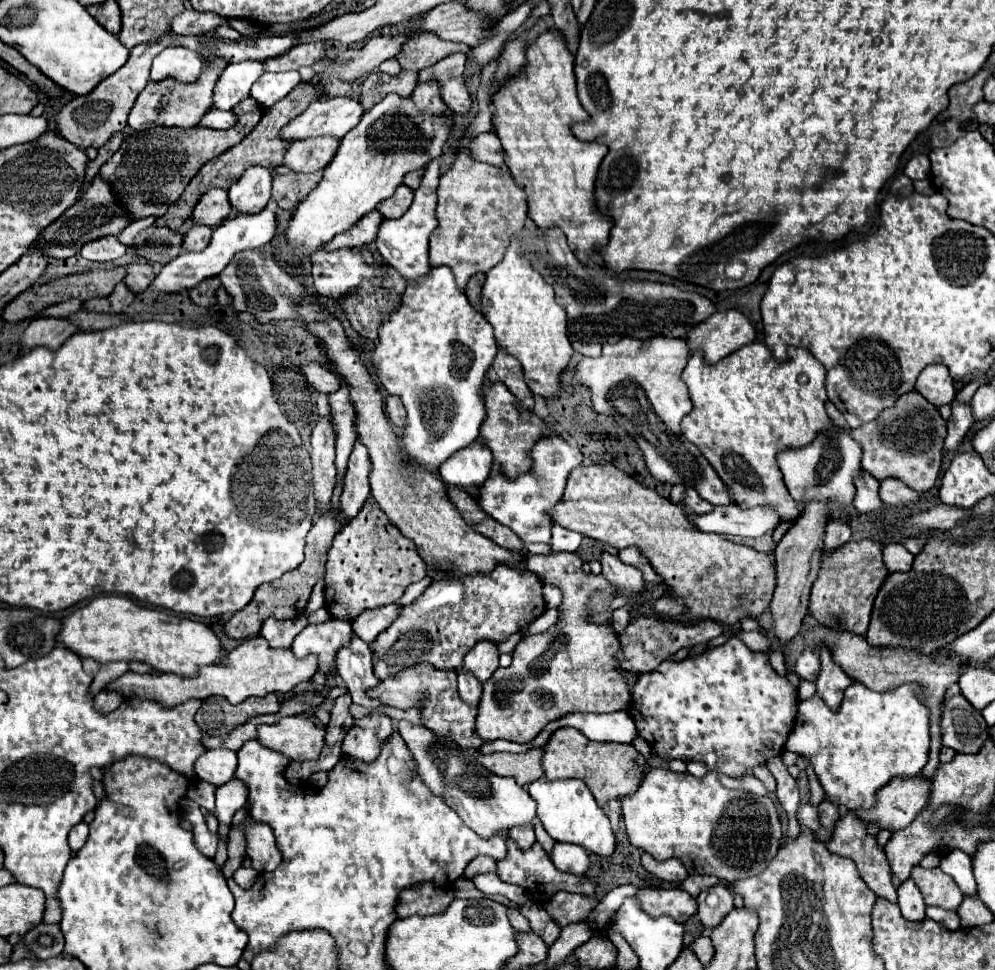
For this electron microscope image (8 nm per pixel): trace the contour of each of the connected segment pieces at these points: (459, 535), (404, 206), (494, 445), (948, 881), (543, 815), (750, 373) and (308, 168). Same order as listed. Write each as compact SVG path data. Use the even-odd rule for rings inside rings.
M318 302L316 306L300 304L298 308L310 332L318 340L322 340L322 344L326 344L326 350L330 352L330 356L334 356L338 364L338 372L342 372L342 378L346 380L346 384L350 384L354 406L358 406L358 440L366 444L372 460L372 474L370 474L372 498L386 512L390 522L396 524L404 532L404 536L408 536L416 544L422 560L428 566L428 576L432 580L446 580L452 576L462 578L472 574L488 574L498 564L508 564L516 570L526 570L524 568L526 556L500 548L498 544L490 542L486 536L474 532L474 528L464 522L458 508L450 502L442 480L434 478L428 472L422 472L418 480L406 480L406 476L398 472L398 438L392 432L388 418L384 414L384 400L376 390L358 352L350 352L350 344L346 344L342 322L338 318L326 320L320 314L320 310L328 314L328 308L324 308Z
M400 184L394 192L394 196L390 196L390 200L384 200L384 204L378 206L378 212L384 216L384 218L400 218L412 204L412 196L414 196L414 190L410 190L408 186Z
M500 380L484 384L482 398L486 404L486 420L480 426L480 442L492 450L496 472L500 472L512 480L518 478L520 474L528 474L532 470L530 452L540 438L556 432L554 422L548 422L548 420L536 416L532 410L522 408L520 402L516 400L516 396Z
M914 866L912 880L918 884L918 888L924 896L924 902L928 906L956 910L964 900L964 894L956 886L956 882L948 874L944 874L940 868L926 870L922 866Z
M540 778L530 784L528 788L530 796L538 804L538 818L544 824L546 832L556 842L572 842L588 852L600 854L600 856L612 856L614 852L614 832L610 828L608 816L602 812L602 808L596 804L590 788L582 780L546 780Z
M746 344L744 348L728 354L716 364L704 362L702 350L694 350L688 358L688 364L682 372L682 380L688 386L690 400L694 404L692 412L682 420L682 434L686 436L688 442L696 444L702 454L708 458L708 462L714 466L718 476L724 480L726 488L734 494L734 502L740 508L750 508L750 506L762 506L762 504L774 504L786 520L792 520L798 516L798 506L794 504L792 496L788 494L782 472L776 464L776 454L784 448L790 446L806 446L816 432L822 428L828 428L832 422L826 416L824 402L826 398L826 368L810 356L806 348L788 348L788 360L778 362L774 360L770 348L766 344ZM806 374L808 382L800 384L798 376Z
M314 138L294 142L284 154L284 166L294 172L316 172L330 164L338 150L340 140L334 138Z

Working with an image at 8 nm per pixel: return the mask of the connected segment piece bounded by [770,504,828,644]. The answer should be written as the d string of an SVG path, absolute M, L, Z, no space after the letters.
M810 504L810 508L806 508L806 512L784 534L784 538L778 542L774 550L778 584L774 590L774 598L770 602L770 612L774 618L774 636L780 644L790 642L800 632L802 618L808 612L808 594L816 580L818 564L822 558L822 534L826 522L828 522L826 504Z

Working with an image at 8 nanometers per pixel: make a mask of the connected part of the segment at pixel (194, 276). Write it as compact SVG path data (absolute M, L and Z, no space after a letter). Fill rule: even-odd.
M266 206L258 214L238 212L236 216L228 216L220 226L216 226L212 230L212 240L206 246L206 250L202 250L202 252L182 252L178 258L174 258L174 260L170 260L168 264L162 266L162 270L154 278L152 286L158 292L188 290L194 284L198 284L200 280L204 280L206 276L218 276L236 252L246 250L246 248L260 248L260 246L268 244L274 234L276 234L276 214L274 214L272 206Z

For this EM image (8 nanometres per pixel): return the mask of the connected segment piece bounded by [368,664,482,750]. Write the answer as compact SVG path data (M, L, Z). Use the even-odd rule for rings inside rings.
M416 664L410 666L396 676L390 676L382 680L376 688L370 688L370 696L380 700L382 704L394 706L394 708L410 708L416 706L422 712L424 726L442 736L454 740L460 748L478 748L482 744L482 738L474 732L474 720L476 720L476 708L466 708L462 704L457 690L456 670L436 670L430 664Z

